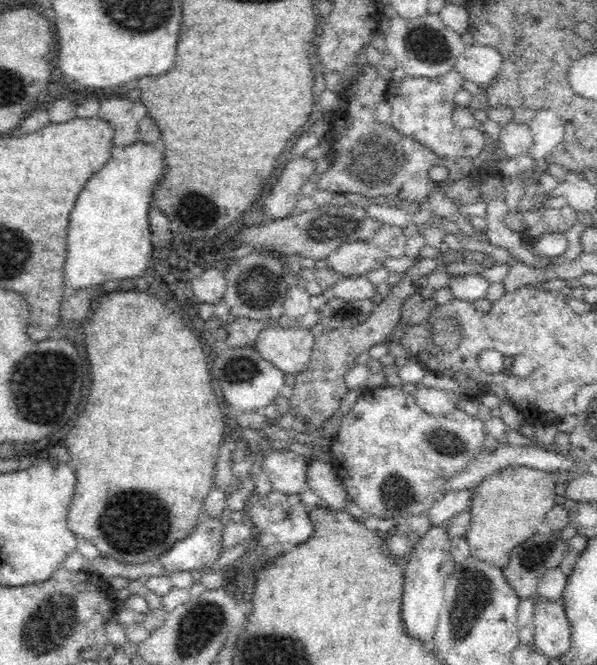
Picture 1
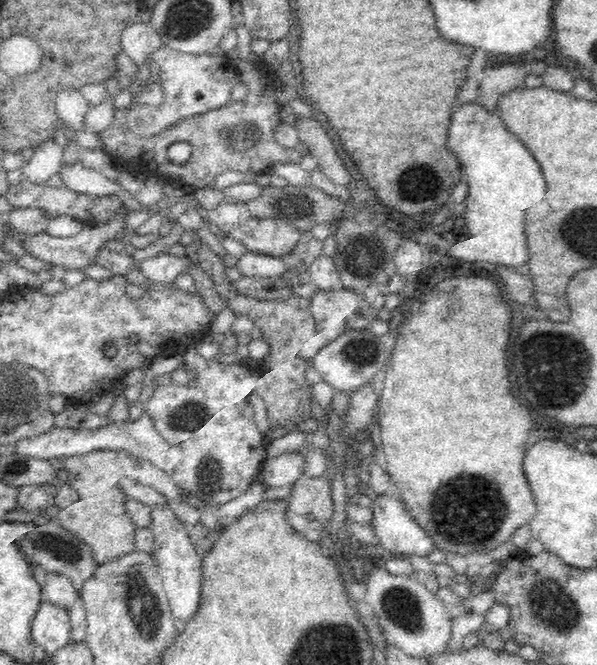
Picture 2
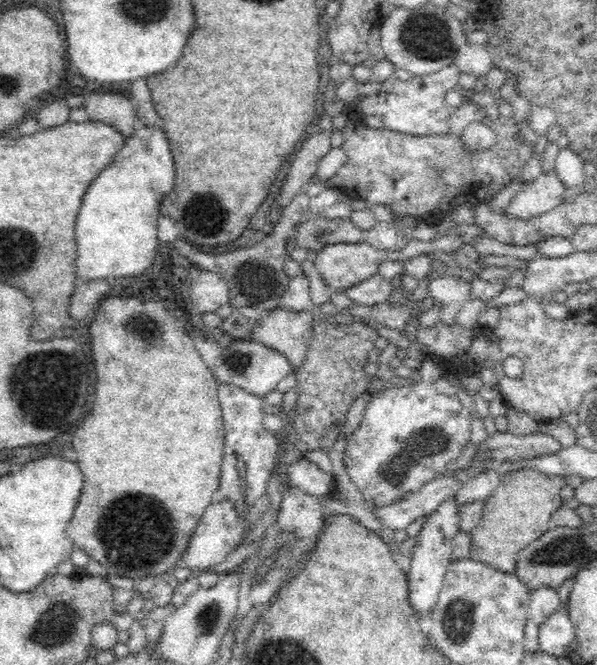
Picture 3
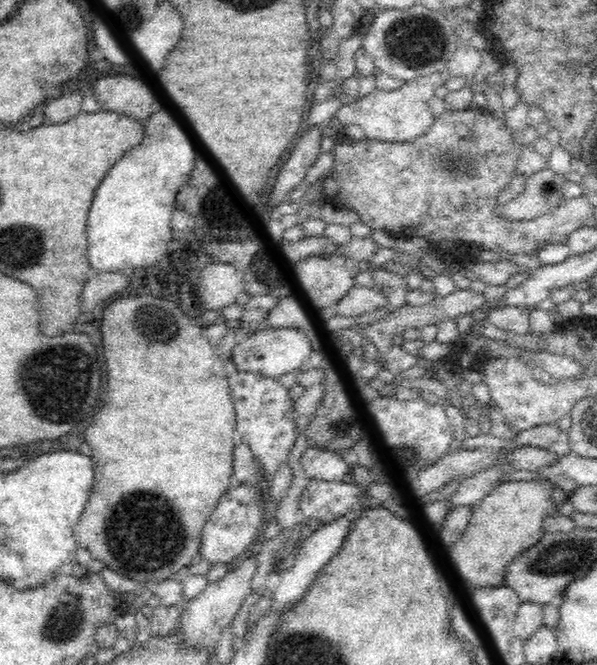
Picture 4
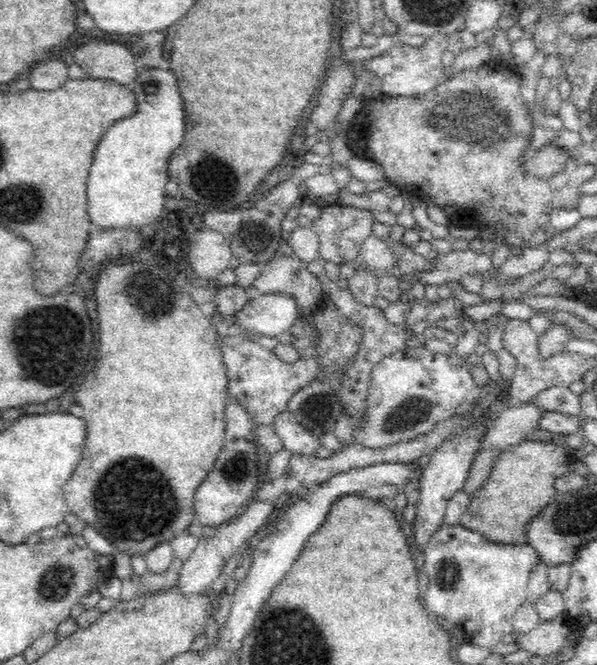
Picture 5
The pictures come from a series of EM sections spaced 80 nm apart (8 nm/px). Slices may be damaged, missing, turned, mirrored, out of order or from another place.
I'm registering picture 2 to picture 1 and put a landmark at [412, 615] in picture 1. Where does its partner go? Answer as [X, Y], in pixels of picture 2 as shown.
[194, 606]

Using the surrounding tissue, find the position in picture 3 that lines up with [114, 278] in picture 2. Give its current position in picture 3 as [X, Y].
[507, 299]

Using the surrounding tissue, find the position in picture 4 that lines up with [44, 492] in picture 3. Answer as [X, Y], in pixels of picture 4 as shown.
[52, 487]

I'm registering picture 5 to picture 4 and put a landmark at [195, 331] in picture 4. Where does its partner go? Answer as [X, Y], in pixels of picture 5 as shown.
[186, 295]

